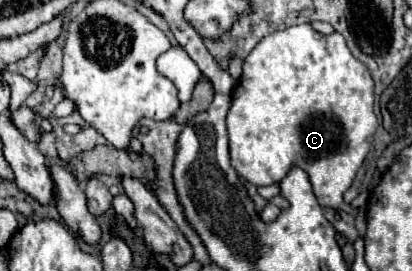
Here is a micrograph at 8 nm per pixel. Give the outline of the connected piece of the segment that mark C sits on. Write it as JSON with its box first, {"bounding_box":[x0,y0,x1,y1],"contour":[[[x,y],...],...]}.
{"bounding_box":[226,24,378,208],"contour":[[[298,24],[298,26],[290,26],[286,30],[280,30],[280,32],[272,32],[272,34],[264,36],[256,44],[256,48],[248,54],[248,58],[244,60],[244,72],[242,72],[240,80],[236,82],[234,92],[232,92],[232,106],[230,106],[228,118],[226,118],[228,134],[230,134],[232,166],[236,168],[236,172],[244,180],[248,180],[254,186],[276,184],[276,182],[280,182],[280,180],[286,178],[286,174],[290,172],[292,166],[302,168],[308,174],[310,182],[312,182],[312,190],[314,190],[320,206],[326,206],[326,208],[344,208],[344,198],[342,196],[352,186],[358,168],[364,164],[364,158],[366,158],[366,154],[368,154],[368,150],[372,146],[372,140],[374,140],[374,134],[376,134],[376,128],[378,128],[378,120],[376,120],[376,114],[374,114],[374,108],[372,106],[374,106],[374,80],[372,80],[368,68],[352,56],[352,52],[348,50],[346,40],[344,40],[342,34],[334,32],[330,36],[324,36],[324,34],[318,34],[310,24]]]}

